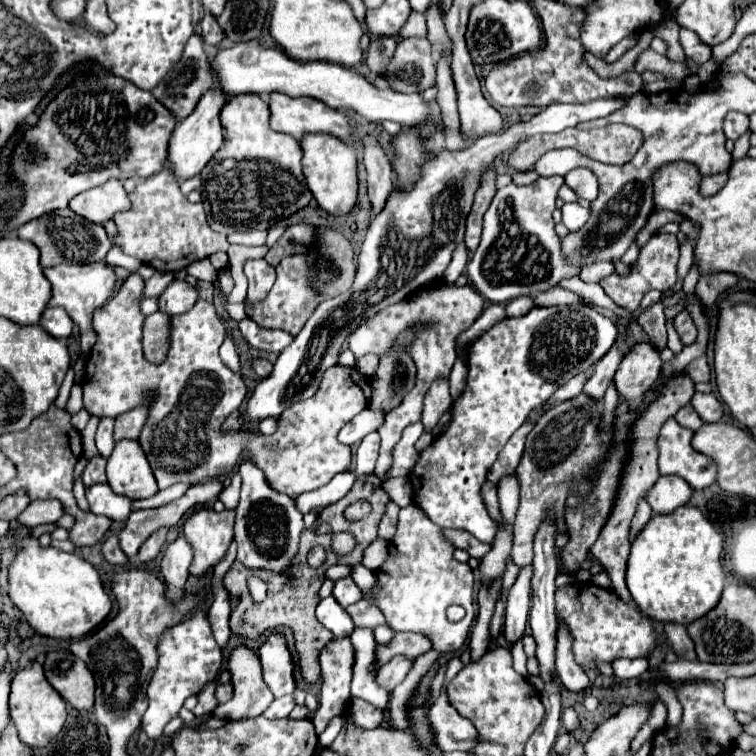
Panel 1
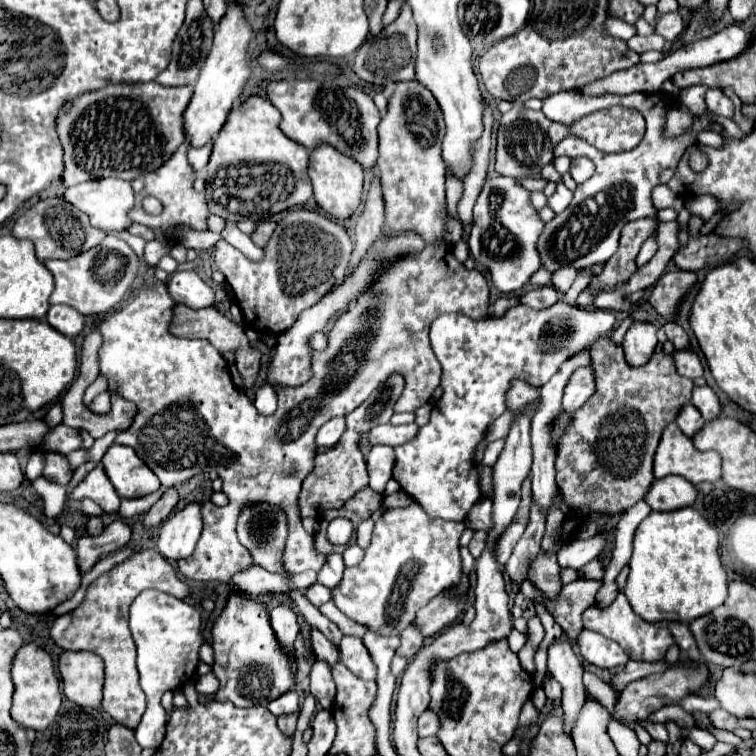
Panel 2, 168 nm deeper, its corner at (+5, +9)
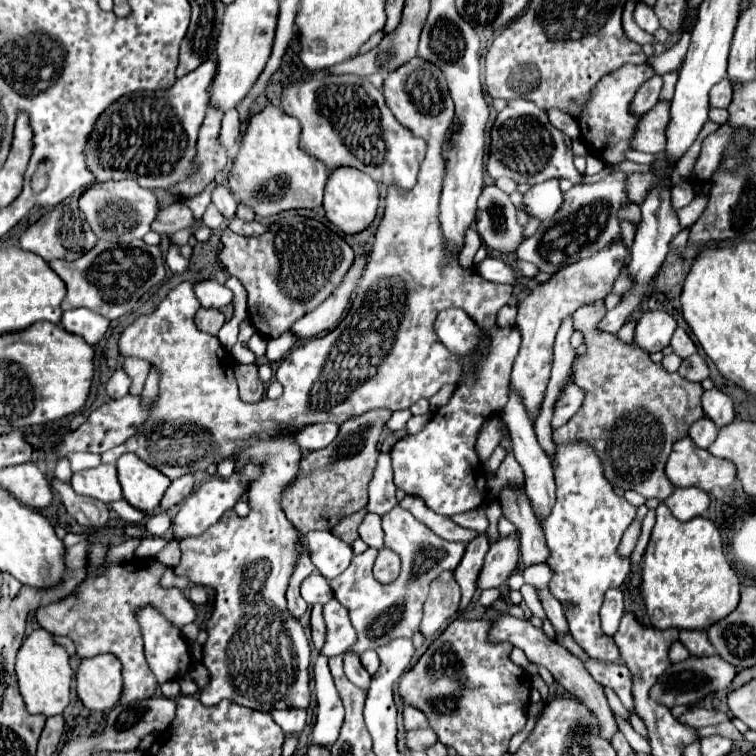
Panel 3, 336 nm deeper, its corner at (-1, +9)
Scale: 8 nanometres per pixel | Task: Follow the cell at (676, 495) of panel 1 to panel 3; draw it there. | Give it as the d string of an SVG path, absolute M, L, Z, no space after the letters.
M675 488L675 492L665 500L677 520L691 520L703 516L709 508L709 494L699 488Z

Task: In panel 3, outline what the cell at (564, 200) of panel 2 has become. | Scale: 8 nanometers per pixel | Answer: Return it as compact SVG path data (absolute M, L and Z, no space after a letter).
M547 180L543 184L531 186L523 194L525 212L531 218L539 218L539 220L551 218L559 210L561 202L563 202L563 194L559 190L559 180Z

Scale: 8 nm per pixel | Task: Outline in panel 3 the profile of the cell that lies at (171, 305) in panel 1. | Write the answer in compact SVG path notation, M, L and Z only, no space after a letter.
M215 280L197 282L195 294L197 294L203 308L225 308L233 300L231 290L227 290L223 284L219 284Z

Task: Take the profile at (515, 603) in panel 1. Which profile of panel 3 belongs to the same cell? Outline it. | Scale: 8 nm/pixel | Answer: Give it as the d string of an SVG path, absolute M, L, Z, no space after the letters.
M509 386L509 400L501 410L501 418L505 420L509 432L511 432L511 442L513 442L513 452L517 462L521 464L523 472L525 472L525 490L527 496L535 508L535 514L539 518L539 522L551 512L551 506L555 504L555 480L553 480L553 468L549 462L549 456L545 454L545 450L539 446L537 436L535 436L535 426L533 420L527 414L527 408L523 406L523 398L519 398L519 392L515 388Z

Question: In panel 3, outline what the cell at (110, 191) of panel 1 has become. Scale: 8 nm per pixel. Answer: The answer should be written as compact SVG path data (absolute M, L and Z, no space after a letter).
M137 180L95 182L81 194L79 208L87 216L87 222L99 240L123 244L129 244L135 238L143 238L151 230L151 222L159 212L157 196L147 188L141 188Z

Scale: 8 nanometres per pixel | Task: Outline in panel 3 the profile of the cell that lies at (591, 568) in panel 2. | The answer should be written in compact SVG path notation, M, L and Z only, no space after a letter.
M635 520L623 534L623 540L621 540L621 546L619 546L619 554L629 556L637 546L639 534L641 534L641 520Z

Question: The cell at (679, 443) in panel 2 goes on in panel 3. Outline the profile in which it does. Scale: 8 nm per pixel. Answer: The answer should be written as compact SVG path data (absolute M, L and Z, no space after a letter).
M683 438L673 444L665 472L677 488L727 488L735 482L735 466L723 458L715 458L707 450L695 446L691 438Z

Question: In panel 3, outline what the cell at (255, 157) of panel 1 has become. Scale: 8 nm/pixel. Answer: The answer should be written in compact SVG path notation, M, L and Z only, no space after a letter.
M267 106L263 112L249 118L239 154L229 172L229 188L235 200L253 208L257 216L265 218L285 210L321 206L329 170L323 162L299 148L299 134L301 126L297 118L283 114L283 110L275 106Z

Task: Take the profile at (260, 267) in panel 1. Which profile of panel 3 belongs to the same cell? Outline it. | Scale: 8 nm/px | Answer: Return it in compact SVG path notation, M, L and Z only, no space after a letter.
M217 184L213 190L213 204L219 208L219 212L225 218L235 218L235 210L237 210L237 202L231 194L231 190L223 184Z

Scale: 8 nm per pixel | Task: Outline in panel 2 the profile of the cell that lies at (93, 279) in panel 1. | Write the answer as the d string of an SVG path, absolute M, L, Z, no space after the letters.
M107 234L105 240L99 246L91 248L89 252L77 254L69 260L49 260L43 264L55 278L51 304L73 306L83 316L95 316L115 308L133 286L141 268L141 260L137 258L137 254L113 234Z

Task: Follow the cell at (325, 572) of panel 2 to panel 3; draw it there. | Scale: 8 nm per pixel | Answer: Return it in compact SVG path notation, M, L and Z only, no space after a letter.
M311 532L305 536L305 546L309 550L313 566L327 578L339 576L351 562L353 550L347 542L335 538L331 532Z

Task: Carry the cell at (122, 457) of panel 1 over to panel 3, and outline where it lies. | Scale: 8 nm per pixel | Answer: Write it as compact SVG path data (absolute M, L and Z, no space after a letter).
M123 454L117 460L117 472L123 498L145 514L151 514L159 506L165 490L171 484L165 474L147 466L135 454Z

